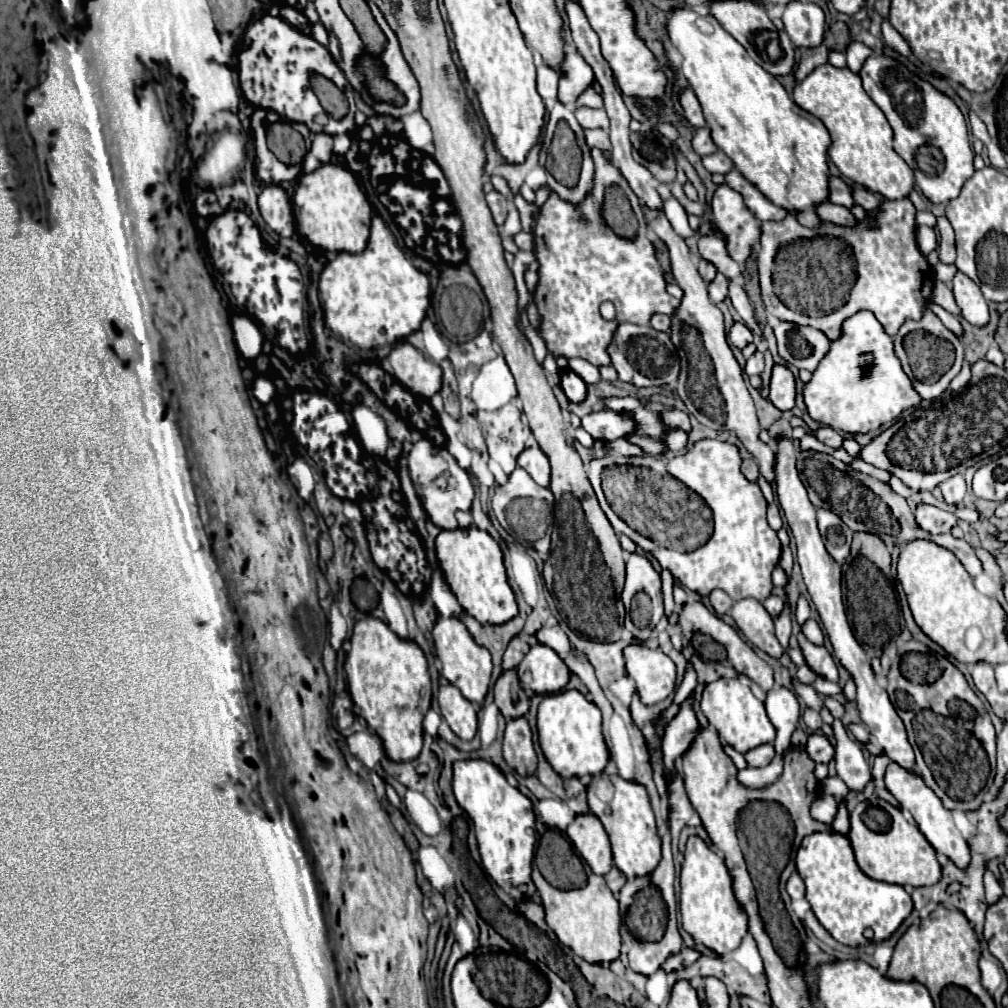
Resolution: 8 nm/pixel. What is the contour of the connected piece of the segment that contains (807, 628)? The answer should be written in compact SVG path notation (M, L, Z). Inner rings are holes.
M810 619L810 621L806 621L806 623L802 625L802 633L804 633L806 639L812 641L814 645L824 645L824 635L822 635L822 631L820 631L820 627L818 627L818 623L816 623L814 619Z

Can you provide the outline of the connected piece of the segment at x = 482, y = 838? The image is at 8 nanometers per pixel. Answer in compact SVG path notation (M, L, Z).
M480 759L456 761L452 787L458 805L472 817L486 873L512 899L532 899L536 895L536 887L530 879L530 871L537 832L536 817L530 799L524 797L516 787L512 787L496 765Z

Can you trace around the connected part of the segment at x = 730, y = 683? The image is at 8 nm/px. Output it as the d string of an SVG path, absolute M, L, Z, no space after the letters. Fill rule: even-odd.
M720 677L718 681L708 683L702 693L700 709L706 715L708 723L718 731L722 743L732 745L738 753L746 753L758 745L772 743L776 737L776 729L766 715L764 703L752 693L752 689L748 685L744 685L738 679Z

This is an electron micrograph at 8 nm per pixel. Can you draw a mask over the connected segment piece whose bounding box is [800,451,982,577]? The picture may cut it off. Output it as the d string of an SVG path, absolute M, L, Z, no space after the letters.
M806 451L800 455L800 477L804 487L808 489L810 501L814 507L826 507L834 513L838 513L838 517L842 517L842 521L856 533L874 533L878 535L888 547L904 547L910 541L916 539L926 539L926 541L934 541L936 545L942 545L944 549L950 549L958 561L966 567L966 571L976 577L982 573L982 565L974 555L974 549L964 541L964 539L956 539L950 533L938 535L934 537L932 533L926 533L922 529L918 529L918 523L914 521L914 513L908 509L906 499L896 495L890 485L864 475L860 471L854 471L850 465L834 459L828 453L816 453L816 451Z

